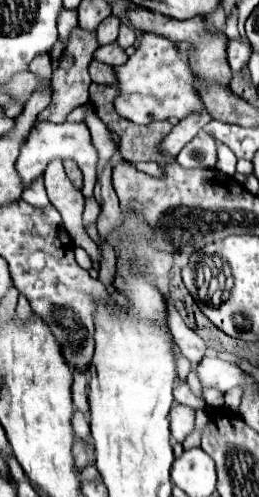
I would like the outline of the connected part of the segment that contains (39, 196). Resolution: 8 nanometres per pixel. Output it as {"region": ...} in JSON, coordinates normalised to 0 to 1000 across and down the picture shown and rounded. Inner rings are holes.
{"region":[[[147,360],[147,368],[131,368],[124,380],[85,388],[85,400],[100,400],[100,408],[131,412],[131,416],[185,416],[193,404],[178,396],[178,380],[170,380],[170,364]]]}

